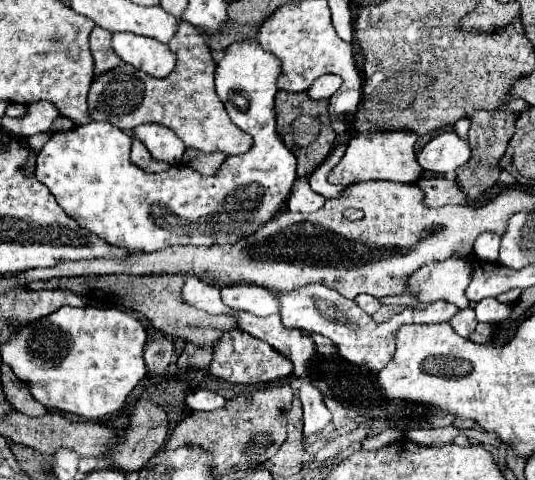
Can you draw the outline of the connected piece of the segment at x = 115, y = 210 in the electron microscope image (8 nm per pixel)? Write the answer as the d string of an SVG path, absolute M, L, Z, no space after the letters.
M245 38L233 42L225 48L221 62L215 68L215 90L219 100L225 104L229 116L235 125L253 136L253 146L245 154L229 156L227 162L219 168L215 176L201 176L185 164L171 166L167 172L145 172L131 162L131 138L111 126L109 122L87 122L75 126L67 132L53 132L49 142L37 154L35 176L43 182L55 196L57 204L75 218L89 232L105 238L113 246L125 246L127 250L155 252L173 244L193 244L193 246L211 246L211 244L235 244L241 238L257 232L265 222L269 222L283 200L289 196L293 182L297 180L297 158L295 154L279 140L275 132L275 112L273 102L277 94L277 78L281 76L281 62L275 54L261 50L257 40Z

